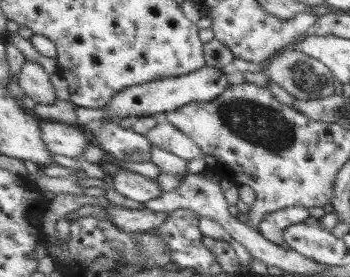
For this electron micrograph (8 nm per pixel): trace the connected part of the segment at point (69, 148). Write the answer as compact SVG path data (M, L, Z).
M41 120L42 138L46 140L46 145L50 147L53 155L63 154L76 158L83 155L87 144L91 144L85 134L82 134L82 128L69 125L68 123Z

